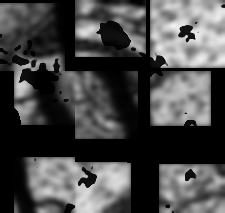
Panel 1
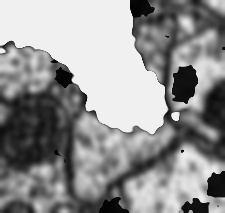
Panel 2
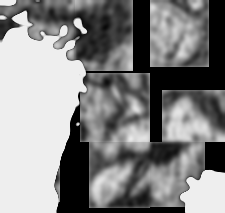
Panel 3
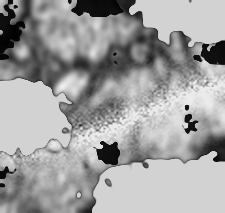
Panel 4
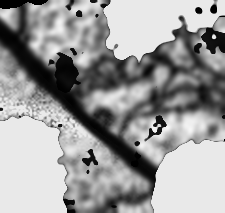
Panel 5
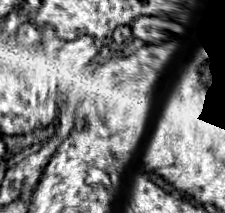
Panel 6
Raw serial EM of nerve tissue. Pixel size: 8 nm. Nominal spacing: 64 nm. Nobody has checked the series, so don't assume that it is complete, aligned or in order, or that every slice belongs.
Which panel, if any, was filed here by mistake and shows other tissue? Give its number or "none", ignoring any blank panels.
1

